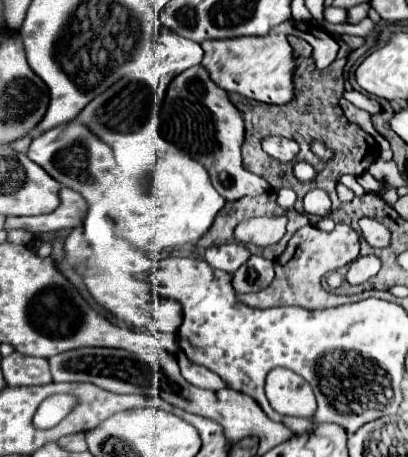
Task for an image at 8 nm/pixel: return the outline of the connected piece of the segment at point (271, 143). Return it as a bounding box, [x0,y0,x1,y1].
[263,136,299,162]

